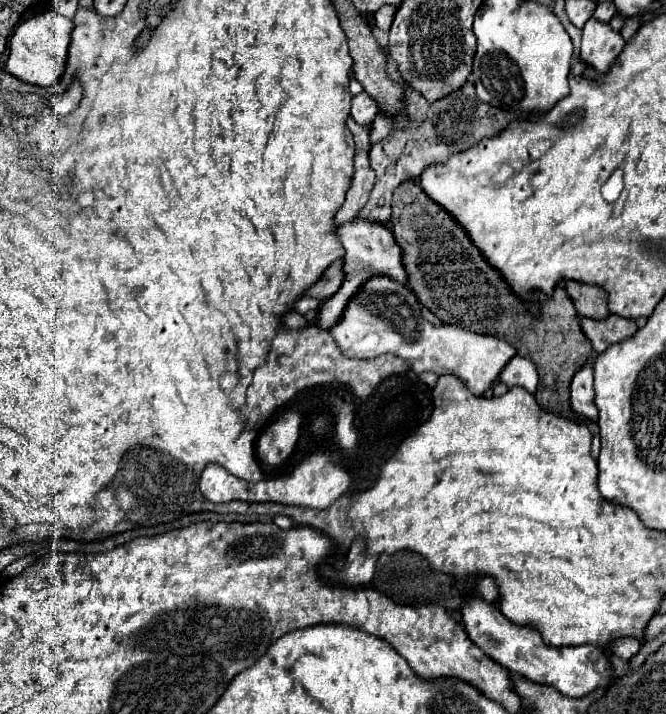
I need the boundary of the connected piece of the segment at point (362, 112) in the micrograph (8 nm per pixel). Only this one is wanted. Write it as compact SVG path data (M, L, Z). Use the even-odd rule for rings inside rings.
M362 91L356 97L352 97L352 111L350 113L358 123L372 123L372 119L378 113L378 103L366 91Z

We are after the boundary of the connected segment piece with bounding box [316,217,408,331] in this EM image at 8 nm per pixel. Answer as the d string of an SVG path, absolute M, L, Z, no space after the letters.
M356 217L354 221L340 225L338 235L340 235L340 239L344 243L344 249L346 249L346 253L344 253L346 279L344 279L340 291L334 297L326 299L322 303L322 307L320 307L320 317L318 317L316 325L320 329L324 329L324 331L330 331L336 325L336 321L342 319L344 309L348 307L348 301L362 289L362 285L368 279L376 277L376 275L386 275L392 281L408 285L408 273L404 271L404 263L402 263L402 247L396 243L396 239L392 235L392 229L386 223L374 221L374 219Z

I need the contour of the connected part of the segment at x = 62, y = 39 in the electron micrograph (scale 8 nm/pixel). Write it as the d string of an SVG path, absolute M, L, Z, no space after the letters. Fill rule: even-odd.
M56 9L42 11L22 21L10 39L10 55L6 59L6 71L24 83L42 87L52 85L54 79L58 79L66 67L72 27L74 23L64 15L60 15Z

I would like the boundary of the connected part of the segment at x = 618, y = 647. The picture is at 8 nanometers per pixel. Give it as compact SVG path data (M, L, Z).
M618 639L612 645L612 653L620 655L626 661L630 661L638 651L640 651L640 641L636 641L636 639Z

